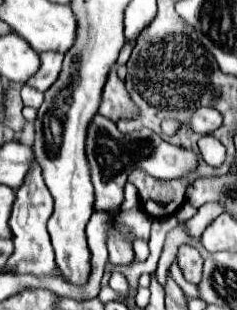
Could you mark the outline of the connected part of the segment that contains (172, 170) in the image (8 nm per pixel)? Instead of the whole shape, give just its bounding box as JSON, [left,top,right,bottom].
[86,113,196,213]

